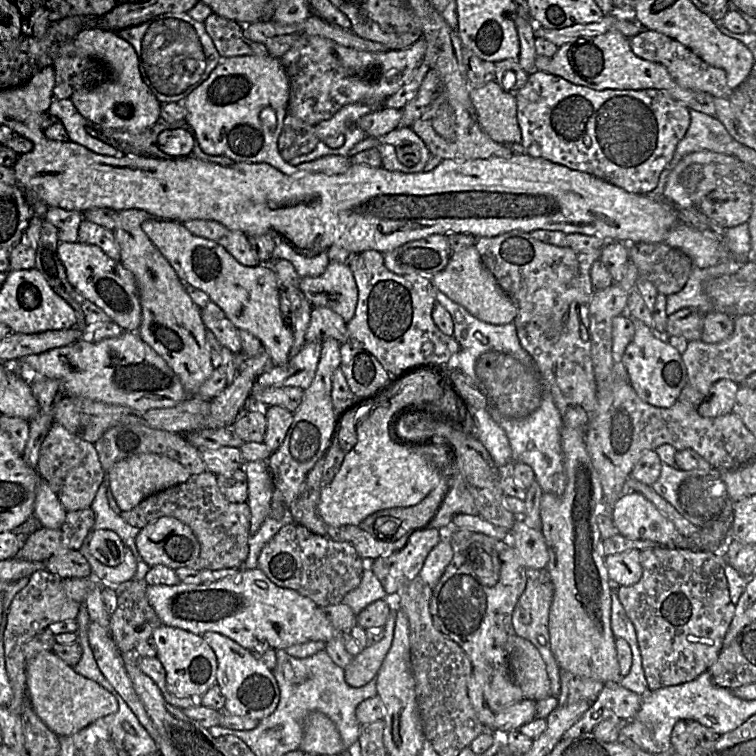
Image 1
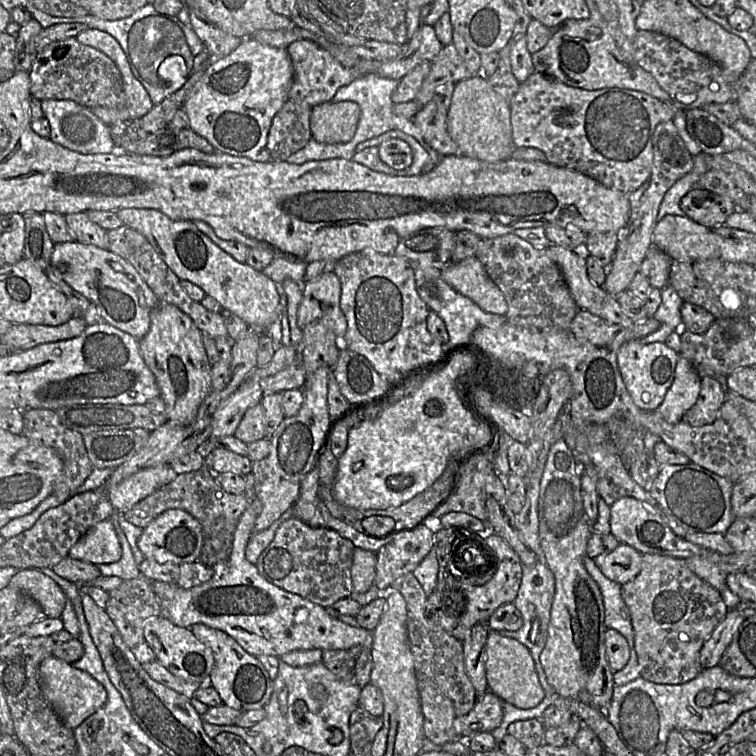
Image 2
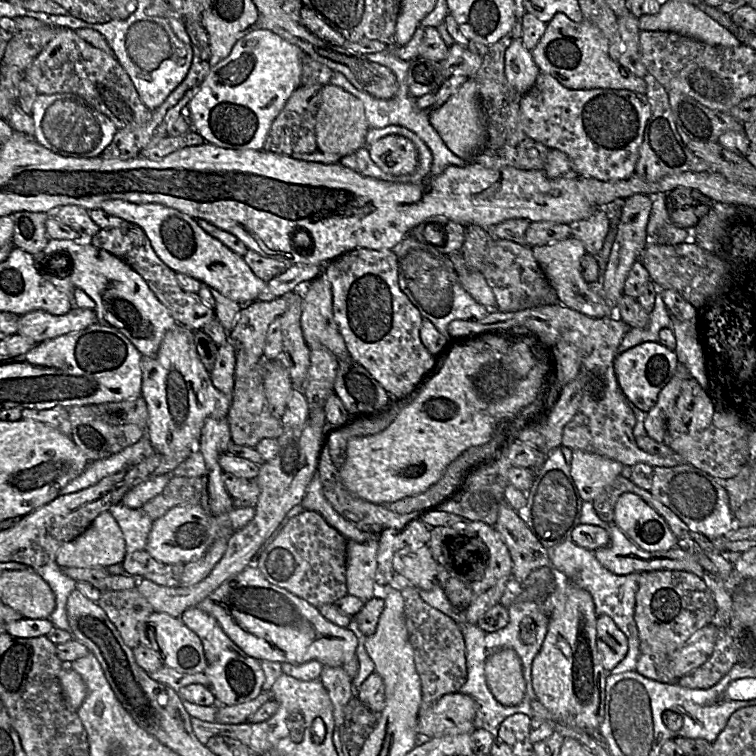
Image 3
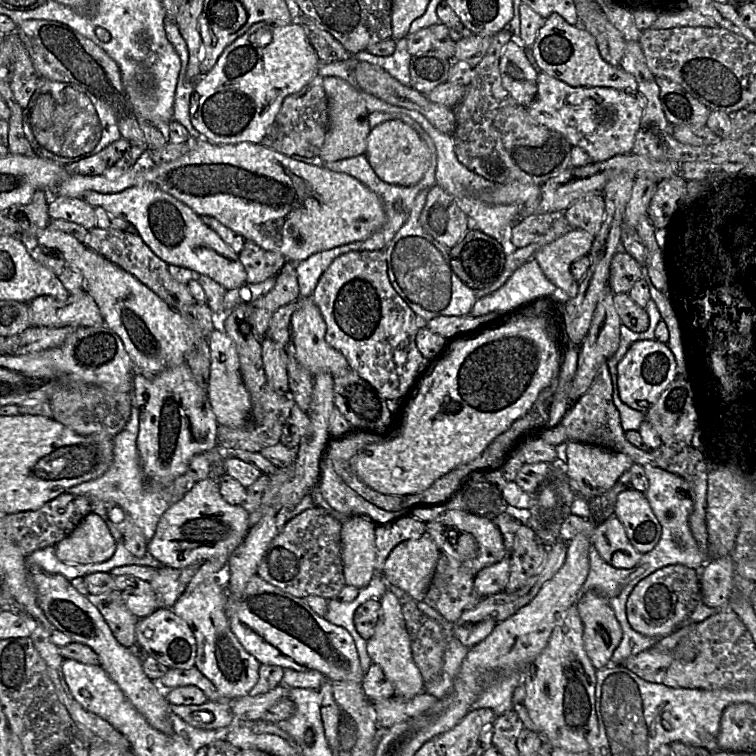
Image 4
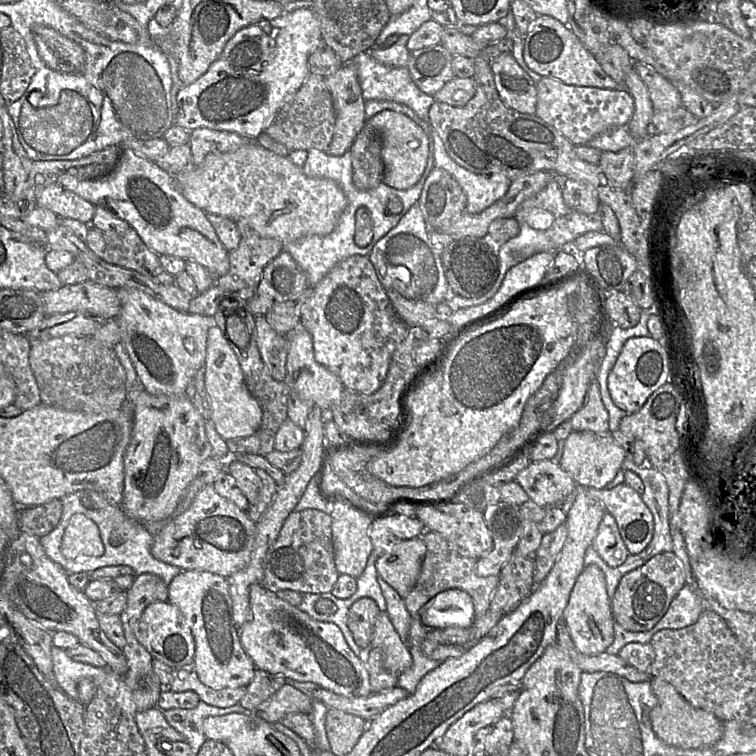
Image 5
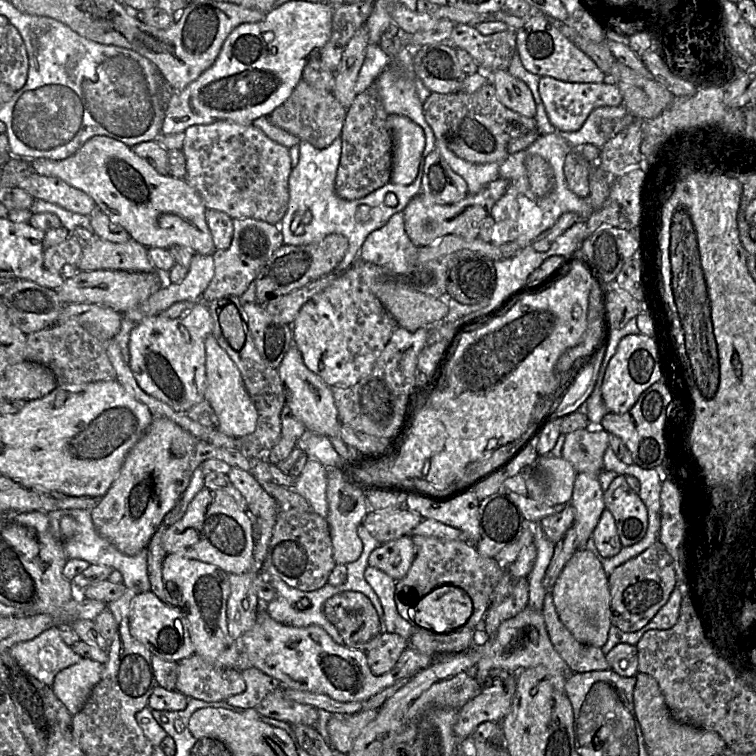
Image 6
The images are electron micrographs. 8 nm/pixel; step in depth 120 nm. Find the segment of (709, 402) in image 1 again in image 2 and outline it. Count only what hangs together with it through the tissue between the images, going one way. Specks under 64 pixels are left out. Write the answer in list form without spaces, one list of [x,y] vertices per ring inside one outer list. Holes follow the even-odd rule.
[[[703,377],[697,401],[682,416],[681,421],[693,427],[712,424],[725,400],[726,390],[720,381],[712,377]]]

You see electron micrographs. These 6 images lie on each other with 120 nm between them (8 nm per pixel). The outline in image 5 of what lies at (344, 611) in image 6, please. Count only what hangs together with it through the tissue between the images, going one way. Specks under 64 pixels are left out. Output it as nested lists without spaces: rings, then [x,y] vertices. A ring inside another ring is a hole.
[[[369,597],[360,598],[351,605],[347,616],[347,626],[361,649],[370,648],[379,613],[377,603]]]

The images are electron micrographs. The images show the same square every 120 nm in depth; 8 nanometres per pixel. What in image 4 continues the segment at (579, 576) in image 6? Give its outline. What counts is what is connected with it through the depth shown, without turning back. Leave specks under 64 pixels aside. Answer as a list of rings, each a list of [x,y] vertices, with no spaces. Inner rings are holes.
[[[594,591],[585,592],[576,606],[583,623],[584,649],[595,669],[602,669],[621,642],[620,624],[607,599]]]

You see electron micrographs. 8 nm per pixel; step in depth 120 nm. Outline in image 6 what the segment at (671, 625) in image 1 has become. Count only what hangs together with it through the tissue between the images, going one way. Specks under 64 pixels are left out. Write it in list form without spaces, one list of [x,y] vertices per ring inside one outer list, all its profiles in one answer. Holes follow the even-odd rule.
[[[657,540],[638,556],[616,567],[608,576],[611,623],[623,632],[640,630],[668,601],[676,581],[673,559],[664,544]]]

